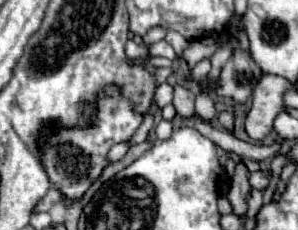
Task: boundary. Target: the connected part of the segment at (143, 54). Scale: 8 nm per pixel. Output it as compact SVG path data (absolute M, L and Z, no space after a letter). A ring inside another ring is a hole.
M128 40L128 44L126 44L126 56L128 56L130 60L140 60L140 62L152 64L152 66L156 66L156 68L158 68L158 66L168 66L168 60L150 54L150 46L148 46L148 44L136 44L134 40Z

